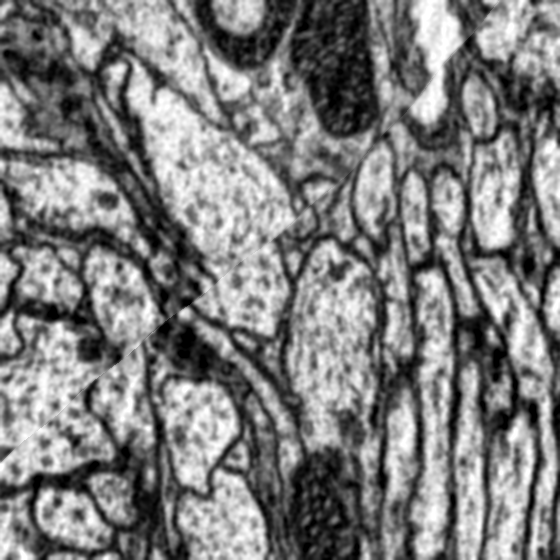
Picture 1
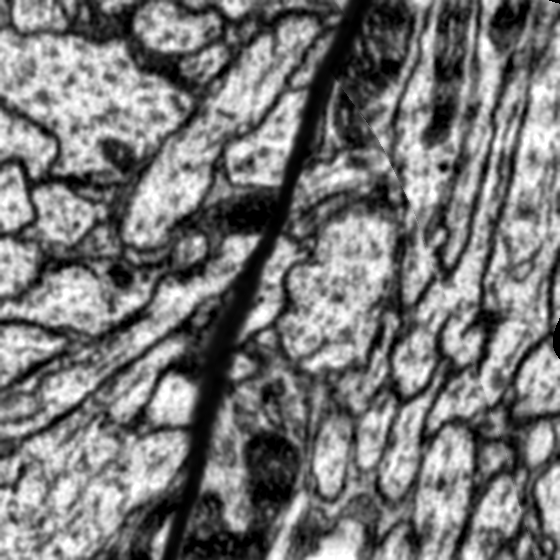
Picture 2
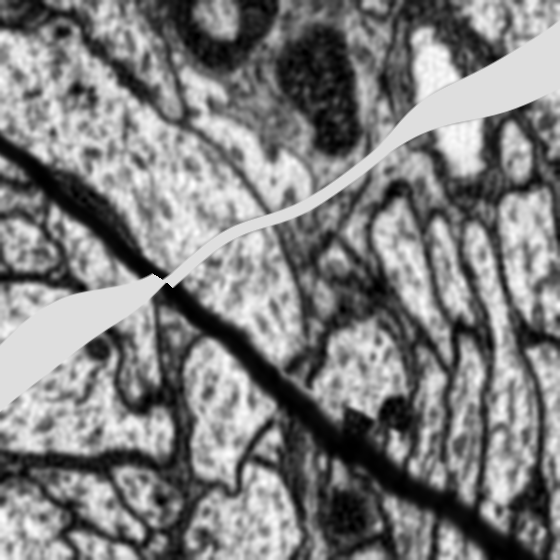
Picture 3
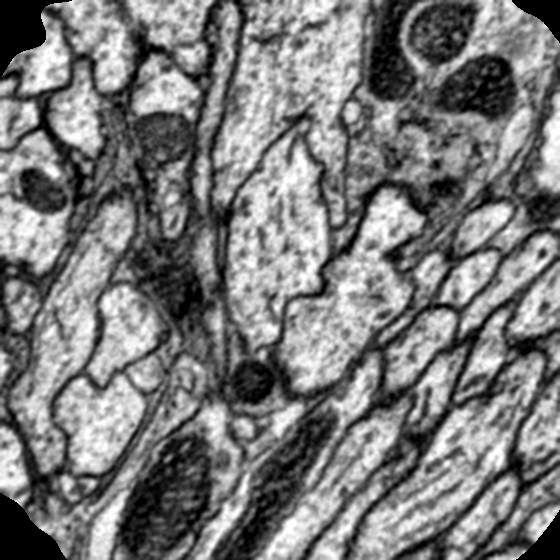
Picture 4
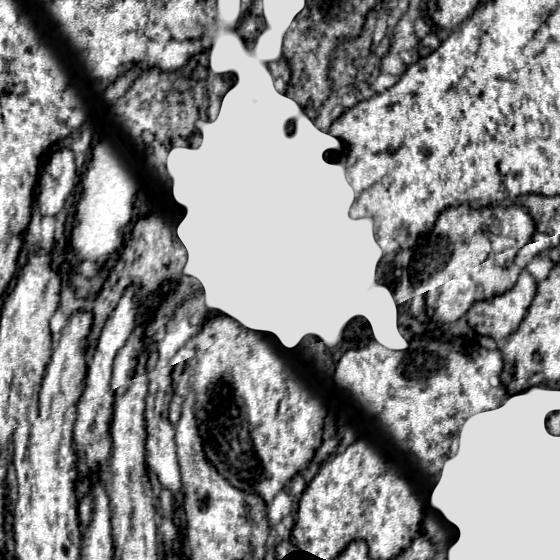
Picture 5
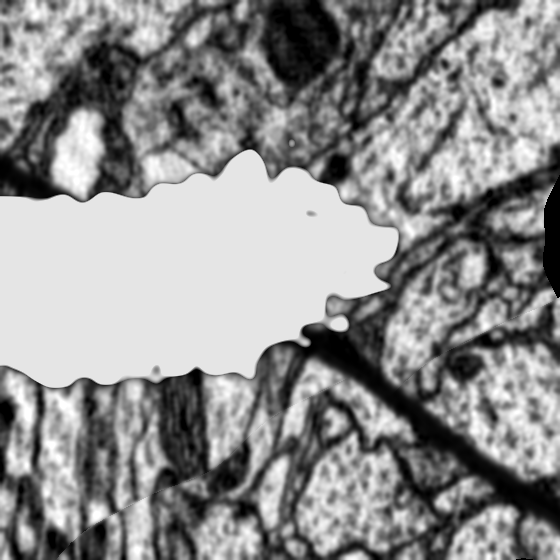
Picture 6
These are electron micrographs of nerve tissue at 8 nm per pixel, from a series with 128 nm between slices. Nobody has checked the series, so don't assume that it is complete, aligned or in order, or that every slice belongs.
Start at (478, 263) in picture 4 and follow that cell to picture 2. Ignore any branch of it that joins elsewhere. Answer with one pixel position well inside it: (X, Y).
(371, 430)

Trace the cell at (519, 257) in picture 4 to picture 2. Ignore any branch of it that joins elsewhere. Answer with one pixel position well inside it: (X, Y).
(398, 468)

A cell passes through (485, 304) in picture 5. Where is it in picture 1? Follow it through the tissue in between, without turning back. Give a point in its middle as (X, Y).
(42, 279)

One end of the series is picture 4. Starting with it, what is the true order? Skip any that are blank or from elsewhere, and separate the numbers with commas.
4, 2, 1, 3, 6, 5

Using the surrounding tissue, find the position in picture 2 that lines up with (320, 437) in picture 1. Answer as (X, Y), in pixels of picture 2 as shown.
(359, 164)

